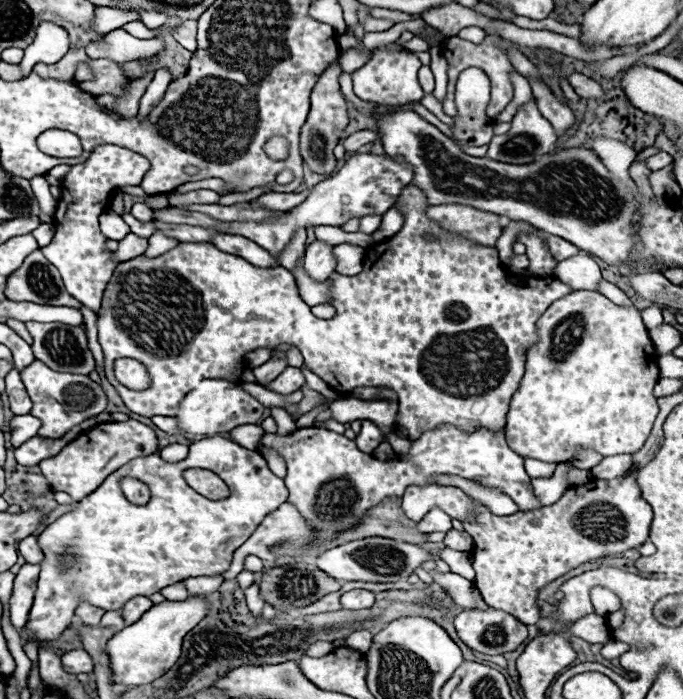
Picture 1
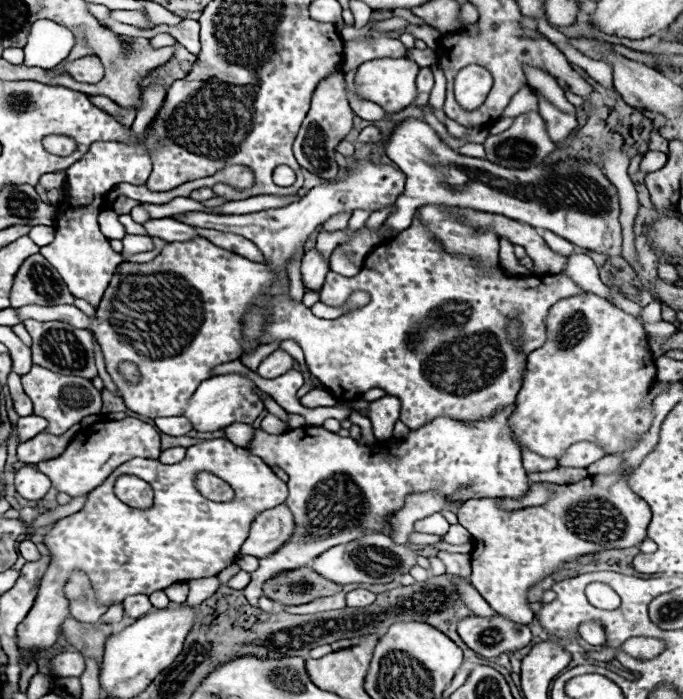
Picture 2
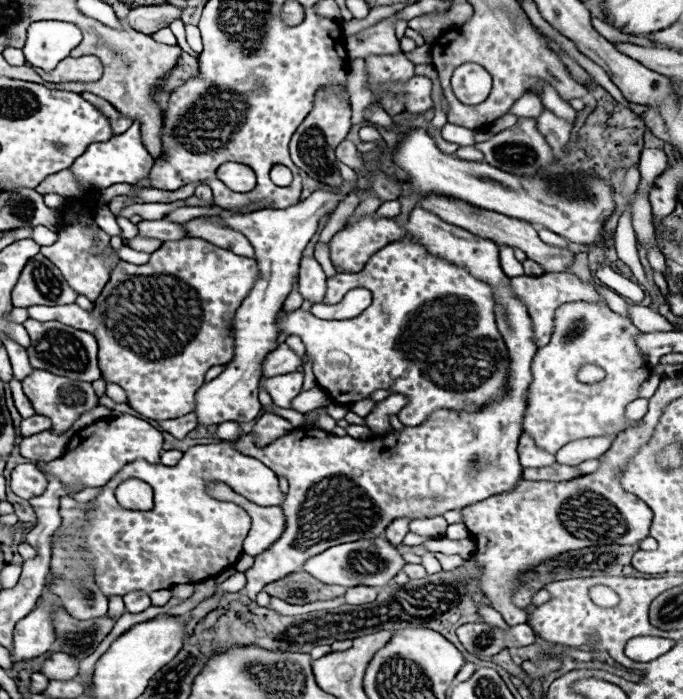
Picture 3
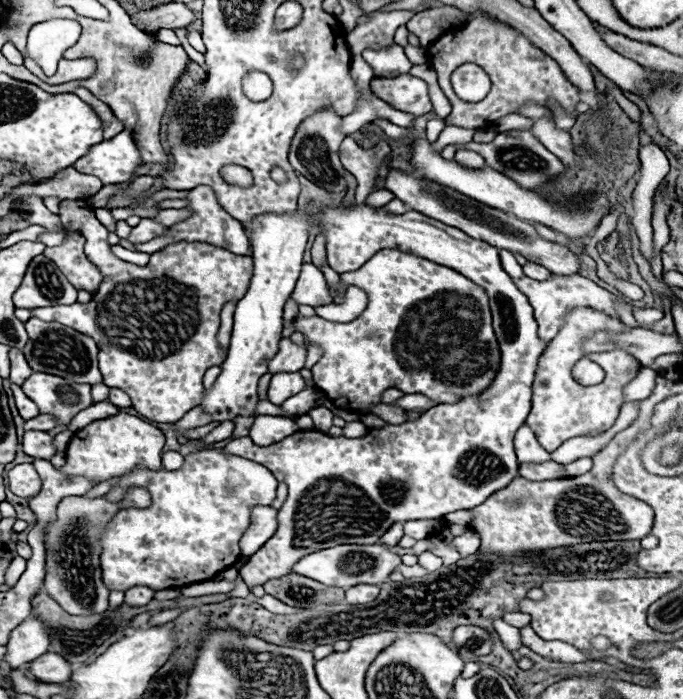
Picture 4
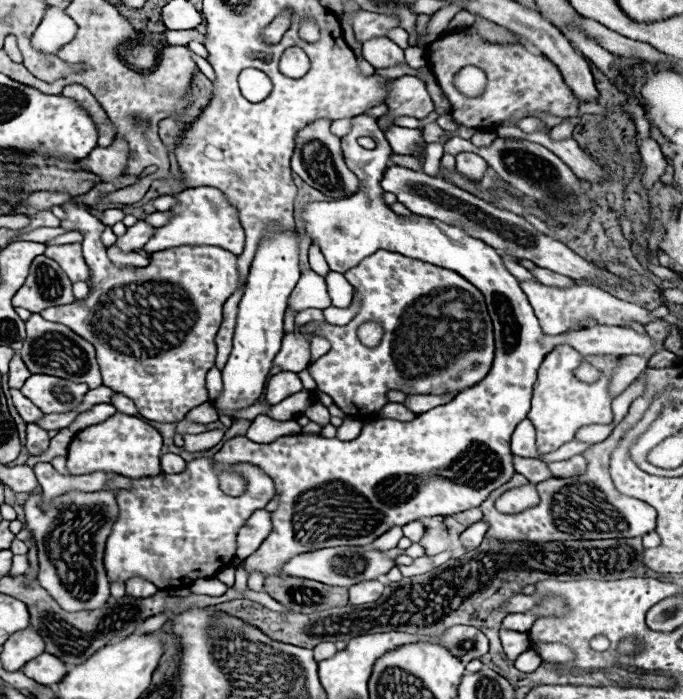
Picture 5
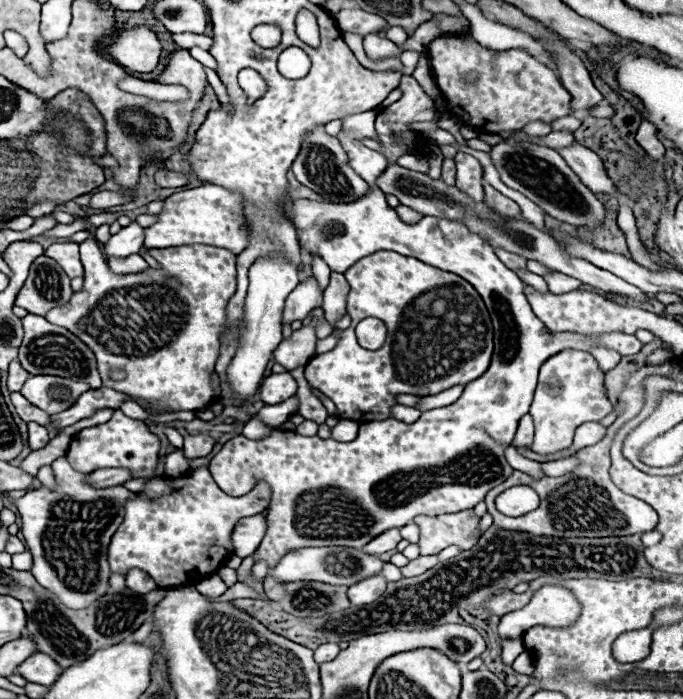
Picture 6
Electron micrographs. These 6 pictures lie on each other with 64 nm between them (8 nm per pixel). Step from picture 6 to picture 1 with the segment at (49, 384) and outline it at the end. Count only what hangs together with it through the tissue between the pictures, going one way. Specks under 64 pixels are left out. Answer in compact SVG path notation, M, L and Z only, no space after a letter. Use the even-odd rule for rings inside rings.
M34 360L26 370L22 370L22 382L34 404L30 414L34 414L36 418L44 422L44 426L40 428L40 436L44 438L62 438L70 428L106 410L104 390L100 388L100 384L92 382L88 376L60 374L60 372L50 370L42 362Z

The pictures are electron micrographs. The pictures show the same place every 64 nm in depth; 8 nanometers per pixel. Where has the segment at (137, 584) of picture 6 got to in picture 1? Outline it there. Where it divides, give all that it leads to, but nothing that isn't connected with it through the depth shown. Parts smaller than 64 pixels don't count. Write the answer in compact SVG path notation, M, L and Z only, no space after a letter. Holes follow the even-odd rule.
M146 596L130 598L130 600L124 604L124 608L122 608L122 618L124 618L128 624L132 624L132 622L140 620L140 616L150 610L150 606L152 606L152 602L150 602Z

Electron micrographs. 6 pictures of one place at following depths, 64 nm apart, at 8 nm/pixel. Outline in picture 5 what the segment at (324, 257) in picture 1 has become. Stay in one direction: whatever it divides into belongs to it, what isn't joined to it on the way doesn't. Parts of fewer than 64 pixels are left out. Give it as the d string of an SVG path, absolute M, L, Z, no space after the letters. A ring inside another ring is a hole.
M306 270L296 288L292 290L290 298L288 298L288 308L298 314L306 308L328 308L330 306L330 298L328 298L328 290L326 290L326 282L324 278L320 278L316 272Z

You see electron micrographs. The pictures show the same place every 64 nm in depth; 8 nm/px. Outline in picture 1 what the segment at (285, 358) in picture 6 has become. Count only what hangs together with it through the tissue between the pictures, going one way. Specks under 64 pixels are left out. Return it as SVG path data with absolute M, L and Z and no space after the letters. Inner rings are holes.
M270 358L262 366L254 368L252 372L258 378L258 382L264 384L264 382L272 382L272 378L276 378L284 368L288 368L288 362L286 360L282 360L282 358Z

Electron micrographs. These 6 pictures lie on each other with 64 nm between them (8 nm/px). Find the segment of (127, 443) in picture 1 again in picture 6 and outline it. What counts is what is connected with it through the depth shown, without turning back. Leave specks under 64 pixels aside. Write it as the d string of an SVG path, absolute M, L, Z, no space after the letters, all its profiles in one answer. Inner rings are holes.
M114 410L112 418L104 426L94 426L78 432L68 450L68 460L72 466L84 474L90 474L98 468L128 468L136 478L144 478L154 474L158 464L160 440L148 430L142 420L134 420L124 416L120 410Z

